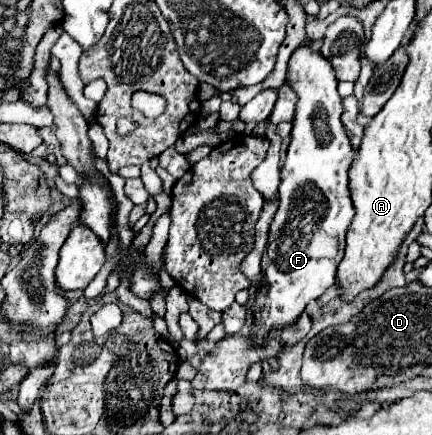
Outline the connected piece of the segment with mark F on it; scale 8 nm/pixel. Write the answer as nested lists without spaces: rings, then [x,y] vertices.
[[[299,46],[287,66],[287,82],[293,92],[299,96],[295,116],[293,116],[293,130],[291,130],[291,144],[287,150],[285,164],[281,168],[281,186],[279,186],[279,208],[269,228],[269,242],[263,254],[263,274],[267,288],[261,288],[255,300],[255,332],[253,338],[261,342],[271,326],[285,326],[293,324],[297,316],[305,310],[305,306],[319,298],[329,286],[335,284],[337,266],[345,254],[345,232],[349,222],[353,220],[353,202],[349,198],[349,166],[353,164],[355,150],[351,148],[349,136],[345,134],[341,122],[341,96],[337,94],[337,78],[329,60],[323,58],[319,50],[311,46]]]

